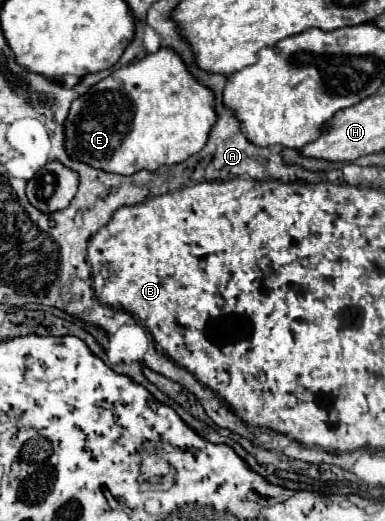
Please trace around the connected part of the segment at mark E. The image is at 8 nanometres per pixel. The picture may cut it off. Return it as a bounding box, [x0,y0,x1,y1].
[65,49,217,177]

